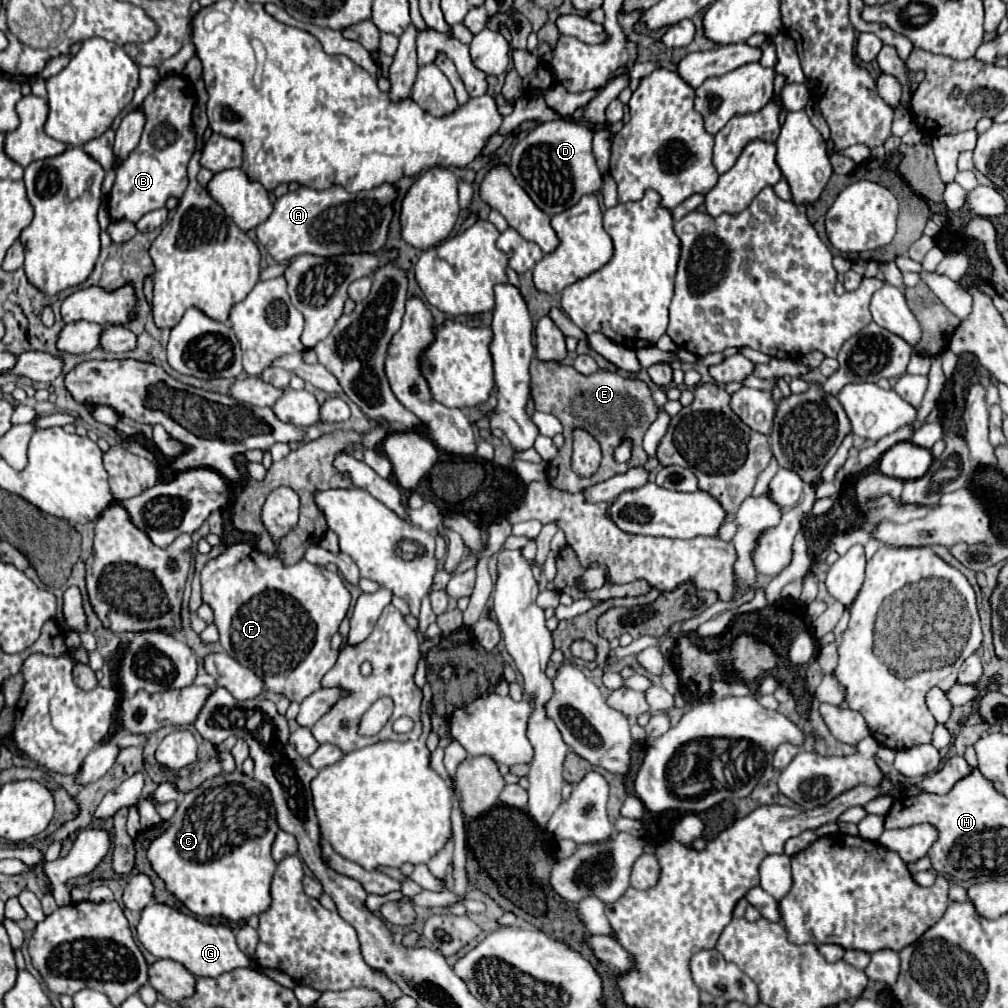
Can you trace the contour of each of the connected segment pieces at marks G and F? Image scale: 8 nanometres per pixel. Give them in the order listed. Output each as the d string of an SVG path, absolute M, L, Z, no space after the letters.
M151 901L141 911L137 937L141 945L157 959L173 959L185 965L195 977L219 977L221 973L233 971L237 967L251 967L247 955L237 947L235 935L227 925L197 921L195 917L185 915L165 903Z
M247 541L229 545L219 557L209 559L201 569L203 601L213 609L215 625L221 633L223 649L247 669L261 677L265 689L281 693L291 701L301 703L321 687L323 675L335 665L337 651L331 651L331 635L337 633L351 605L351 595L345 589L339 573L331 573L321 565L305 559L295 565L285 565L279 555L261 553Z

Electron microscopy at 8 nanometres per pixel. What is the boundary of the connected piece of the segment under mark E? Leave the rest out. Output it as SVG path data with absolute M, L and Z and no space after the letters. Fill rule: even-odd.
M535 359L531 363L531 397L535 399L535 411L553 413L563 423L563 435L567 439L567 453L557 453L555 461L551 461L551 471L547 471L549 483L555 489L577 493L589 485L607 481L613 475L627 473L631 467L641 467L647 463L647 455L641 447L643 435L649 429L649 425L657 419L659 407L653 401L653 393L647 387L645 381L637 377L623 377L619 373L603 371L599 369L593 375L581 375L571 365L561 365L555 361L539 361ZM585 429L591 433L599 445L601 445L601 465L591 477L577 477L571 469L571 449L573 449L573 431ZM623 439L631 439L631 459L627 463L617 463L613 459L615 449Z

